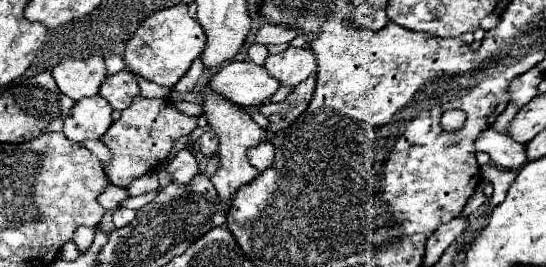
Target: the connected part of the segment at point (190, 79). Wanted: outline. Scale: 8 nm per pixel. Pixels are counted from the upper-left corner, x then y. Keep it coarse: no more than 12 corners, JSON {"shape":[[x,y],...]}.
{"shape":[[199,58],[173,86],[177,92],[197,88],[205,70]]}

